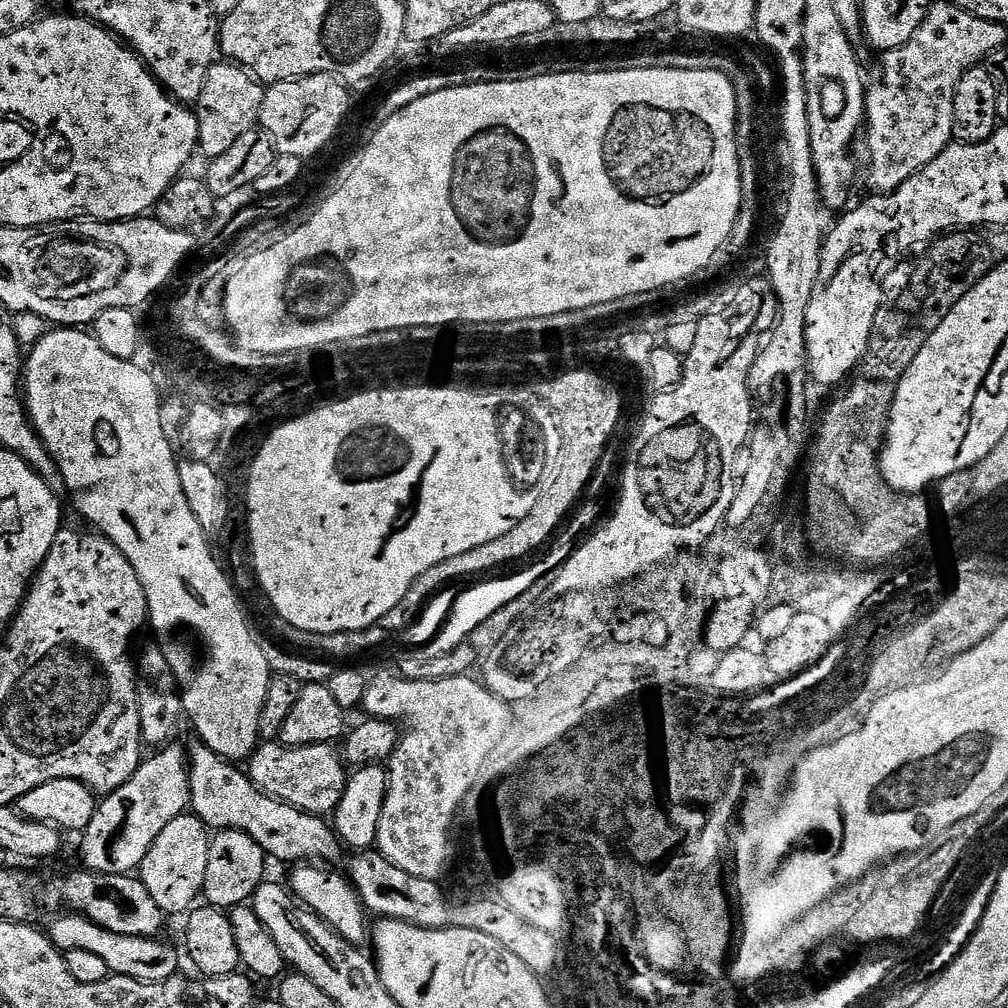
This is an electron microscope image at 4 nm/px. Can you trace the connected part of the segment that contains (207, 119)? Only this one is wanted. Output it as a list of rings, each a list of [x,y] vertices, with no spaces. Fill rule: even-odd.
[[[231,62],[216,63],[210,74],[206,74],[206,86],[202,89],[202,98],[198,98],[194,106],[200,134],[199,151],[205,152],[205,157],[208,158],[221,156],[226,154],[226,150],[230,150],[230,146],[234,146],[234,142],[238,142],[238,138],[242,138],[242,134],[253,131],[260,124],[260,111],[265,91],[265,85],[261,84],[247,68]]]

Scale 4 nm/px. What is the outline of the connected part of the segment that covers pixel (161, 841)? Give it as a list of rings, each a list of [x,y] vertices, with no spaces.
[[[195,814],[174,818],[174,822],[170,822],[170,826],[166,826],[166,830],[158,834],[158,838],[154,838],[154,846],[150,846],[146,858],[140,863],[138,875],[146,890],[150,890],[154,902],[158,902],[158,906],[166,914],[187,913],[197,903],[204,891],[211,845],[209,827]]]

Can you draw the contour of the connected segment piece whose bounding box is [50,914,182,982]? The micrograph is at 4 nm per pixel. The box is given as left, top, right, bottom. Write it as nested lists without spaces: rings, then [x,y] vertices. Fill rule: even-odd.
[[[64,914],[52,924],[52,932],[50,931],[50,939],[61,952],[69,952],[70,950],[91,950],[93,954],[99,954],[106,962],[109,973],[118,976],[129,976],[135,980],[146,980],[155,982],[157,980],[171,980],[177,975],[176,971],[180,968],[180,956],[182,960],[182,952],[179,947],[175,948],[172,944],[163,944],[163,939],[153,938],[147,940],[141,936],[119,936],[105,928],[99,928],[92,920],[87,920],[85,916],[79,914]]]

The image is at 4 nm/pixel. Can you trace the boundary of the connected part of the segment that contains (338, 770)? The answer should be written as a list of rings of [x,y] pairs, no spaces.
[[[279,742],[261,743],[247,761],[246,772],[253,783],[269,796],[300,808],[303,812],[324,818],[335,812],[350,779],[345,757],[341,749],[336,747],[335,743],[301,748],[289,748]]]

